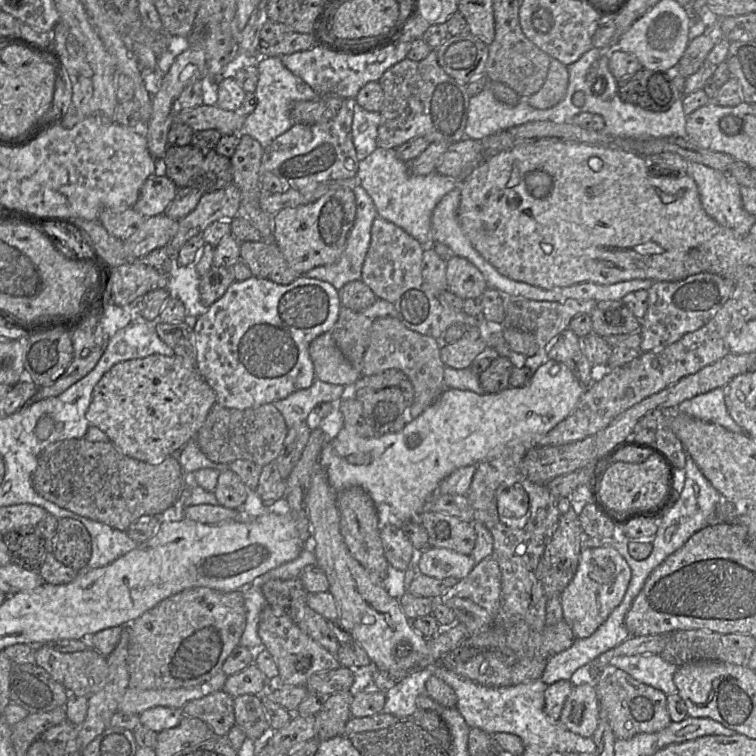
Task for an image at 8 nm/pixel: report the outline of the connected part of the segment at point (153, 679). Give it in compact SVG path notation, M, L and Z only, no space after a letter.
M194 587L169 596L130 622L127 665L129 687L138 689L180 688L200 684L219 671L232 650L239 645L246 625L243 590L229 592Z

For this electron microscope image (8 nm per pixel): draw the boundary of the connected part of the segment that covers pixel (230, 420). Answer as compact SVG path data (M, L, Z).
M216 403L195 439L201 451L213 462L228 464L234 460L249 460L265 466L280 454L288 430L283 415L272 403L247 409L227 408Z

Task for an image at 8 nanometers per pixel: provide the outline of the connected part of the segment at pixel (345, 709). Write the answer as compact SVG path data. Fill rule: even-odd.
M342 691L328 696L321 710L315 715L316 738L324 741L342 735L346 723L352 717L350 705L354 695Z

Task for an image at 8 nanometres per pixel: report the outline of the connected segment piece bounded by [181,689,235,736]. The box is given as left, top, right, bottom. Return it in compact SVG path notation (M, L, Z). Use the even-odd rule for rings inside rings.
M223 689L187 702L181 711L183 715L204 721L215 736L226 736L235 725L233 697Z

